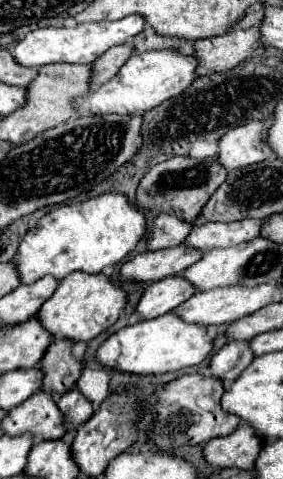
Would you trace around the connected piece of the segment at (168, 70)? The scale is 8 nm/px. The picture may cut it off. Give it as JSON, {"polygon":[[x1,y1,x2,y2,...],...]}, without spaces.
{"polygon":[[173,49,163,51,145,51,135,53,121,71,107,83,103,83,99,89,91,91,87,97,77,99,77,109,81,113,145,113,163,101,177,97,177,93,183,93,193,81,197,79,197,57,183,55]]}

